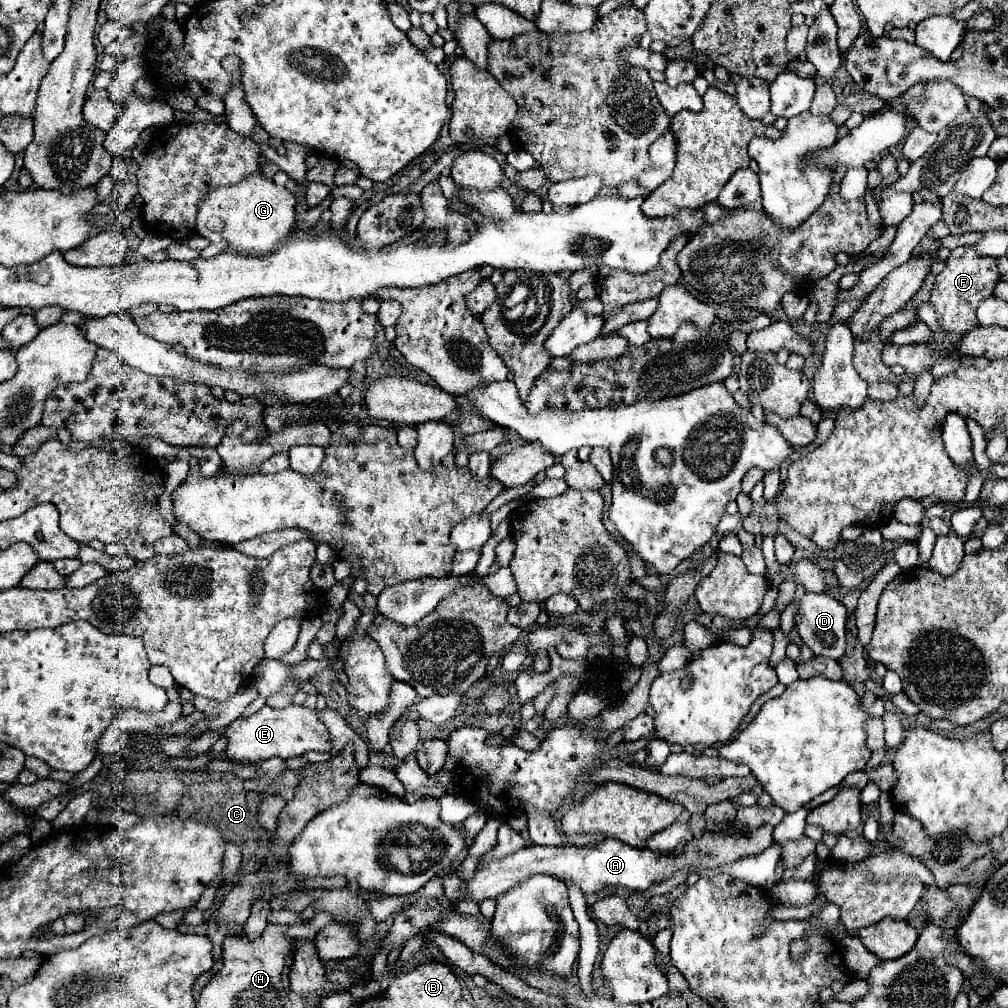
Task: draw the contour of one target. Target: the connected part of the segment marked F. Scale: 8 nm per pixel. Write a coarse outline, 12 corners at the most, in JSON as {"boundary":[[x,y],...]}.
{"boundary":[[951,250],[929,304],[945,332],[977,326],[999,282],[995,258]]}

